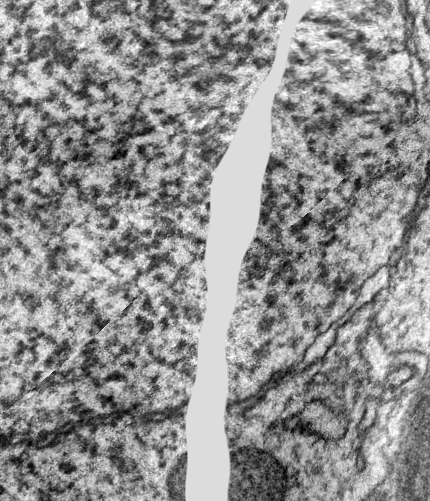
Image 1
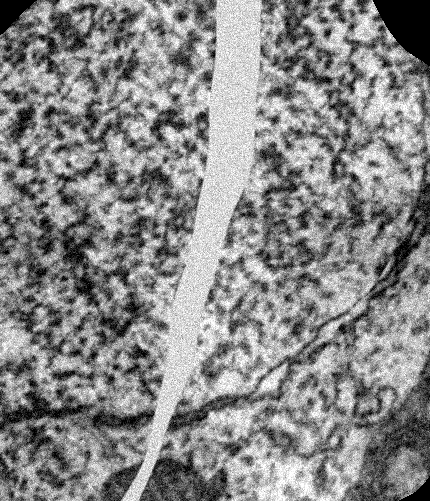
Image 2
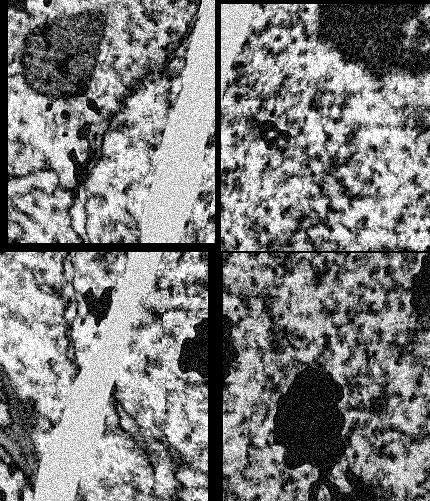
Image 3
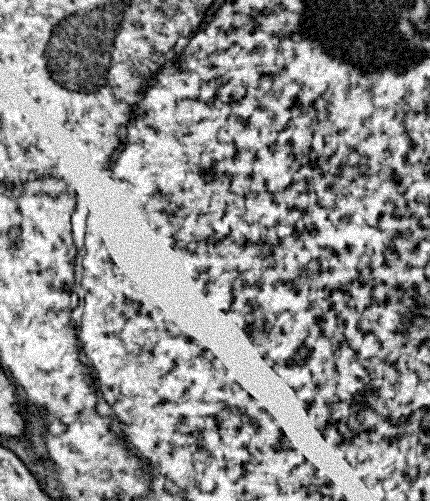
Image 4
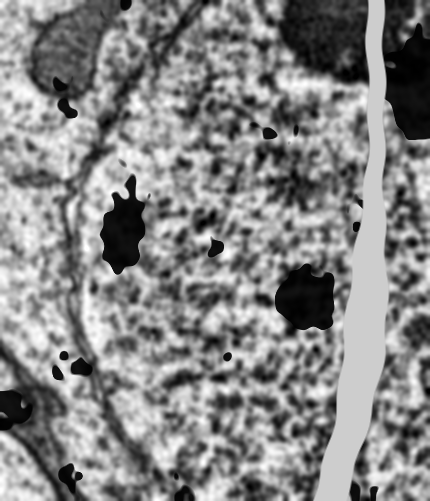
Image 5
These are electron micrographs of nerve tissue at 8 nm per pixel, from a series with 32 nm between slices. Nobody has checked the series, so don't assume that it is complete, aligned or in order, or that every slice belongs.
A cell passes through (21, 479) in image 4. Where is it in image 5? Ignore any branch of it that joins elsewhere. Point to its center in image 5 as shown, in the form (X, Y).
(3, 466)

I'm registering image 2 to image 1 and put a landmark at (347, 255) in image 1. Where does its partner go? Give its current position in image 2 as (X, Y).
(312, 292)

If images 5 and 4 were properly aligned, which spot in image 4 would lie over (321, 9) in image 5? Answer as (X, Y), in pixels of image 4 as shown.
(337, 1)

